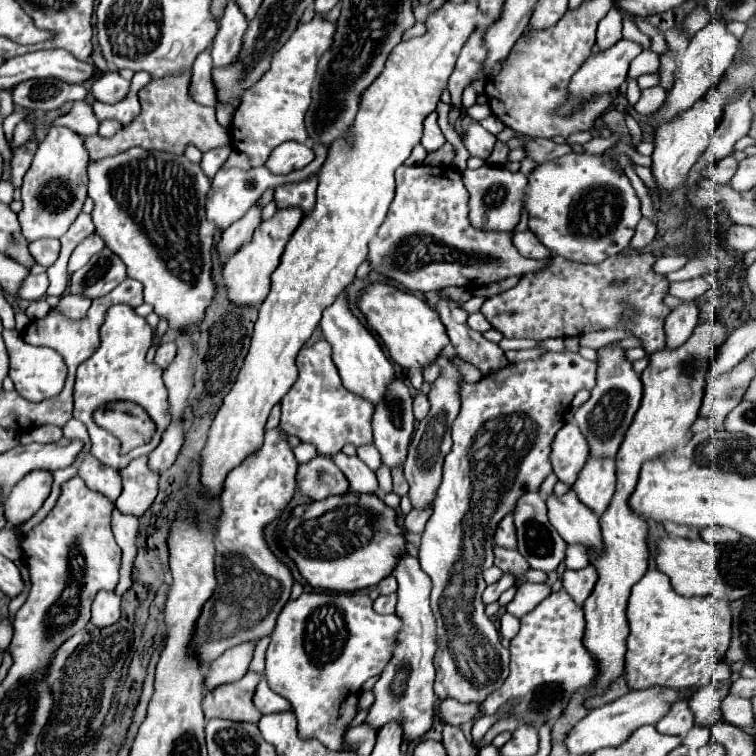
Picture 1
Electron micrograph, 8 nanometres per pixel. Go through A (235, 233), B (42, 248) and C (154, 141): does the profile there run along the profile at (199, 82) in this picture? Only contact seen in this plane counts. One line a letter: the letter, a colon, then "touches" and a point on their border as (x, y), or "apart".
A: apart
B: apart
C: touches (193, 97)

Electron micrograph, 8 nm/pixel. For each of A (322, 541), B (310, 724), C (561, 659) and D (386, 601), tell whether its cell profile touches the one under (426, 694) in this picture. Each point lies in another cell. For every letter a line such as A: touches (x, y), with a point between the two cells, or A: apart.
A: touches (396, 562)
B: touches (397, 643)
C: apart
D: touches (396, 602)

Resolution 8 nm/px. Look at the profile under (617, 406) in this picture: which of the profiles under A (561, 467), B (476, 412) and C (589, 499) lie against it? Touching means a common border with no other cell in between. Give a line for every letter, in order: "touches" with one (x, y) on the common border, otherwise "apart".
A: touches (583, 436)
B: touches (596, 376)
C: touches (602, 455)

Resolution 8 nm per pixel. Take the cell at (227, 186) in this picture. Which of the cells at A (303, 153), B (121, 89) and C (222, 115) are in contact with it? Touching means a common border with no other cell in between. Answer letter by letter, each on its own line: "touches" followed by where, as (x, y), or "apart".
A: touches (295, 169)
B: apart
C: apart

